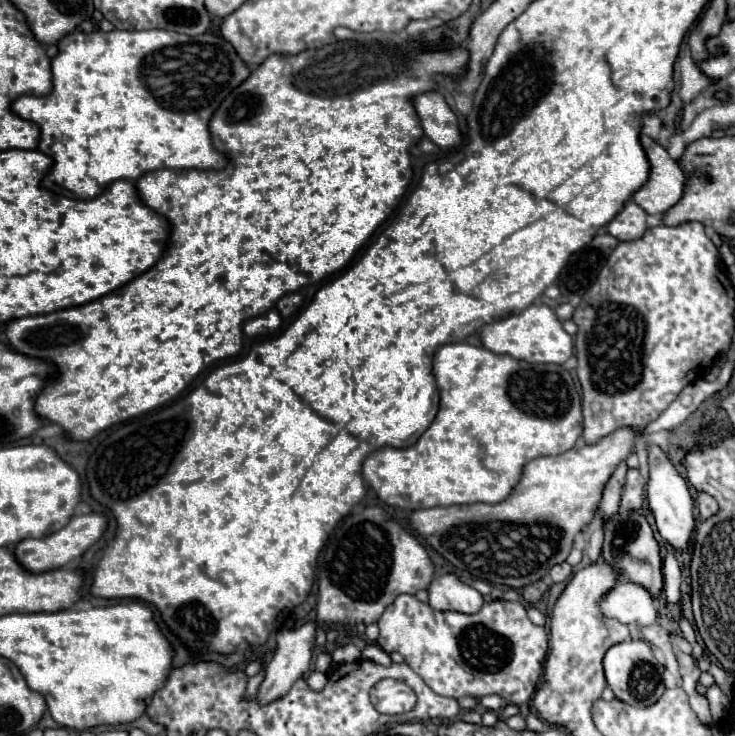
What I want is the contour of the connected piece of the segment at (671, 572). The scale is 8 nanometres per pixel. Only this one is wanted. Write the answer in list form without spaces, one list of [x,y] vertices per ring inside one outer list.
[[[672,549],[664,557],[662,573],[664,573],[664,593],[666,593],[666,601],[670,605],[678,605],[678,601],[680,601],[680,579],[682,577],[680,577],[680,567],[678,567],[678,561],[676,561]]]

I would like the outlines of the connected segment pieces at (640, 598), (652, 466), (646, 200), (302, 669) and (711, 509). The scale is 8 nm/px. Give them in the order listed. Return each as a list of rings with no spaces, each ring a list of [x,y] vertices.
[[[618,581],[604,597],[600,597],[600,611],[626,625],[652,625],[658,621],[658,609],[652,596],[636,583]]]
[[[648,445],[648,505],[654,513],[656,527],[660,535],[674,547],[674,549],[684,549],[688,545],[688,539],[694,529],[694,515],[692,515],[692,497],[688,491],[686,481],[680,477],[668,455],[658,447],[658,445]]]
[[[642,133],[640,143],[650,161],[650,175],[648,181],[632,195],[632,199],[646,213],[664,213],[678,203],[684,193],[684,171],[674,159],[670,159],[668,151],[648,135]]]
[[[306,623],[300,629],[284,629],[278,633],[278,649],[274,653],[274,659],[266,665],[264,669],[264,681],[260,683],[256,701],[260,705],[268,705],[280,697],[284,697],[290,687],[294,685],[294,681],[298,681],[300,677],[304,677],[310,669],[310,657],[312,657],[312,645],[314,645],[314,637],[316,637],[316,625],[314,623]]]
[[[698,493],[698,509],[700,509],[700,517],[706,519],[710,515],[714,515],[718,511],[718,503],[712,495],[708,493]]]

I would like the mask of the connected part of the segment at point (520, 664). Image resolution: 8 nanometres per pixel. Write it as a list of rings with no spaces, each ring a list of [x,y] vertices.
[[[402,593],[396,597],[392,605],[382,613],[378,619],[380,637],[378,645],[386,651],[398,651],[404,655],[406,663],[412,671],[416,671],[424,683],[438,695],[444,697],[486,697],[486,695],[500,695],[508,703],[522,705],[528,703],[532,693],[536,691],[538,679],[542,675],[542,663],[548,649],[548,637],[544,627],[536,627],[528,617],[522,603],[512,601],[490,601],[484,603],[484,607],[478,613],[466,615],[458,611],[436,611],[428,603],[416,599],[414,595]]]

